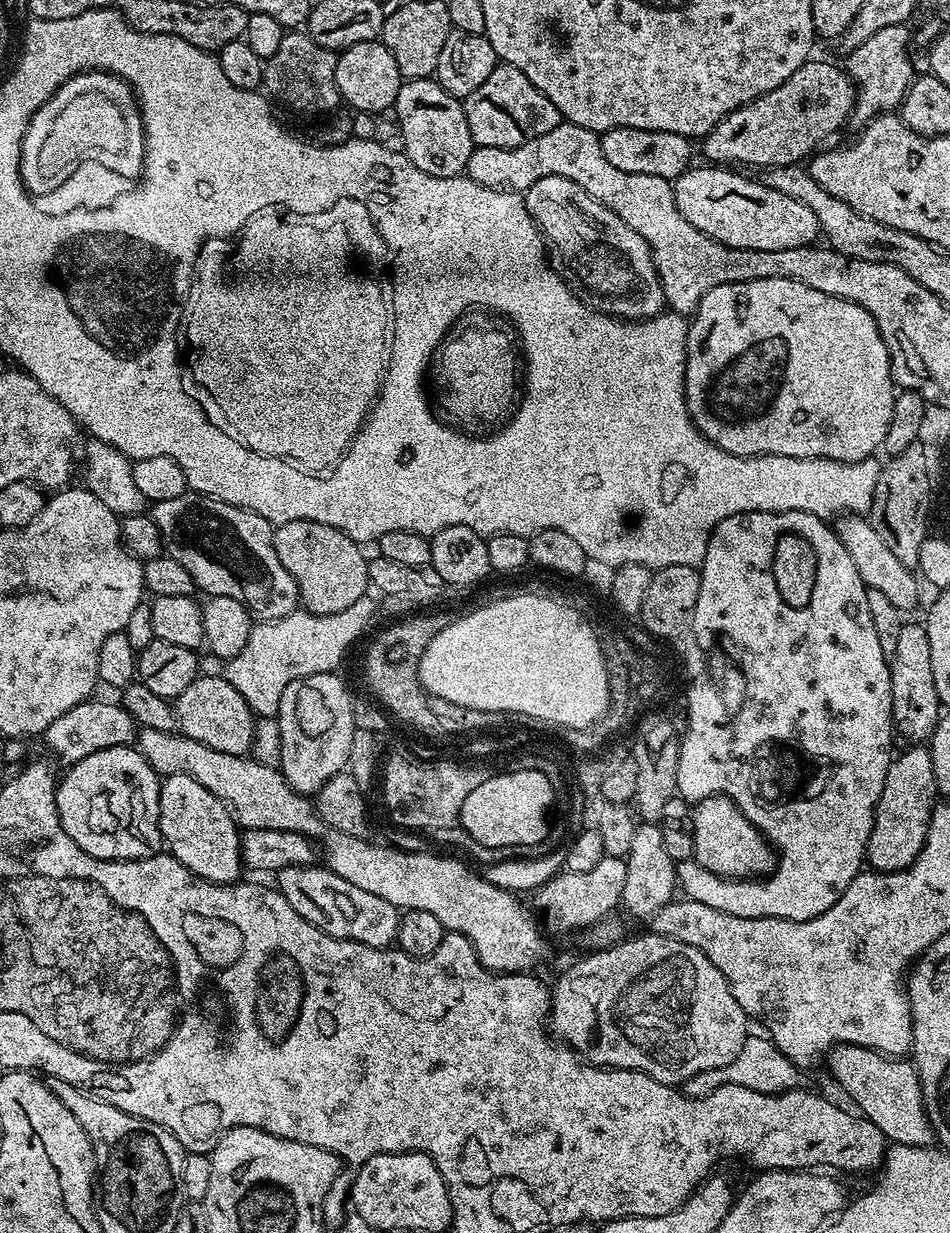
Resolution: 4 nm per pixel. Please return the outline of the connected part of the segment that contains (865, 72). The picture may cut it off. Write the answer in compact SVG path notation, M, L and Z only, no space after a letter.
M905 25L885 26L884 29L878 30L878 34L874 34L870 38L866 38L866 42L862 42L862 46L858 46L854 51L847 53L846 71L848 77L851 78L856 86L856 105L852 108L852 116L860 119L860 122L867 122L874 116L881 114L892 114L899 109L904 103L904 94L908 91L914 79L914 71L912 72L912 60L908 57L908 40L910 44L910 32Z

